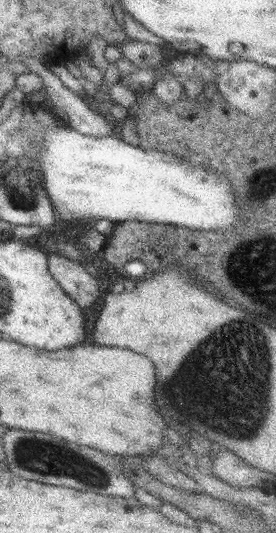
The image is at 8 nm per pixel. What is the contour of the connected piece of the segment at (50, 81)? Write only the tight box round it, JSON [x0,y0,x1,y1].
[23,58,116,137]

